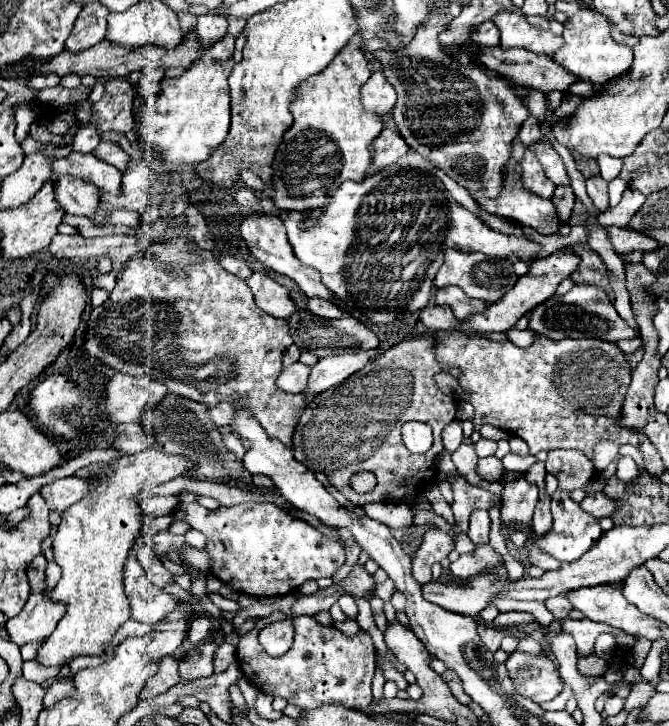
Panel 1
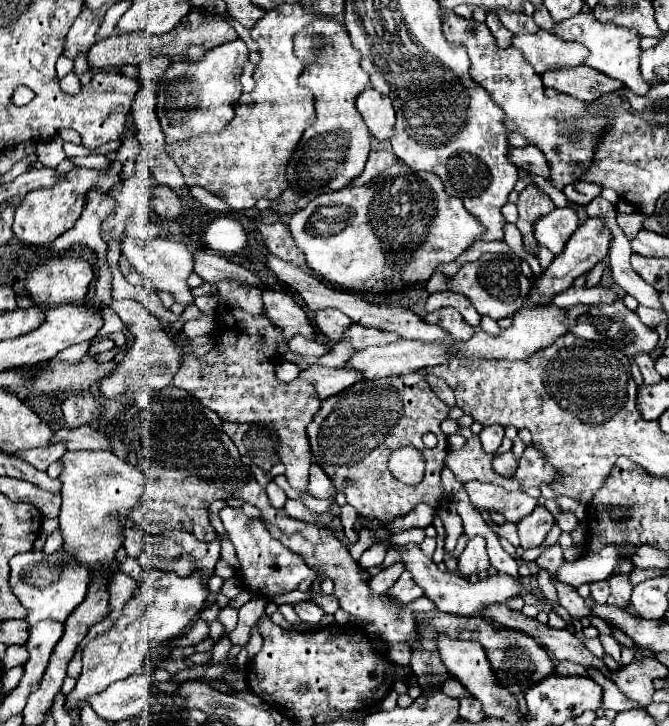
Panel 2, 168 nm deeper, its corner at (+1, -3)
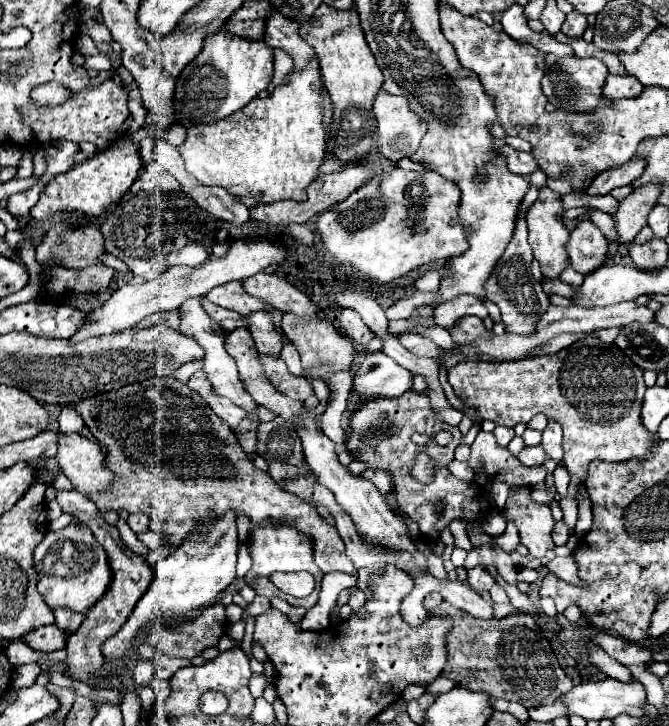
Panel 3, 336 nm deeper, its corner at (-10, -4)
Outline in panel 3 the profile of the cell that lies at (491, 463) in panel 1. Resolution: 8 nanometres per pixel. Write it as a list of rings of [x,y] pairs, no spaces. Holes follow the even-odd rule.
[[[534,446],[534,448],[524,448],[520,454],[518,454],[518,460],[524,464],[524,466],[540,466],[544,460],[546,460],[546,456],[544,456],[544,452],[542,452],[542,448],[540,446]]]

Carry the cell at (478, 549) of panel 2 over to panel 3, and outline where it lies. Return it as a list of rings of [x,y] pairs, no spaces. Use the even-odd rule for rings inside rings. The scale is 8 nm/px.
[[[476,566],[468,570],[468,584],[472,590],[482,592],[482,590],[490,590],[496,584],[496,580],[488,574],[488,570],[484,570],[482,566]]]

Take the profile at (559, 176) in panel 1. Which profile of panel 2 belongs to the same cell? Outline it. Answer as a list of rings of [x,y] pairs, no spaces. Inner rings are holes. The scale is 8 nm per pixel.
[[[527,145],[527,147],[521,147],[521,149],[509,149],[509,161],[525,173],[541,175],[545,179],[549,177],[549,167],[545,163],[545,157],[533,145]]]

